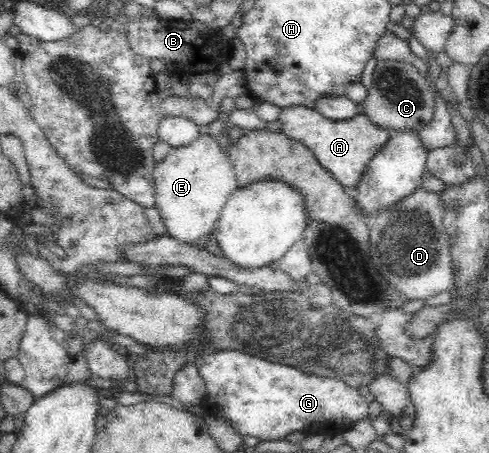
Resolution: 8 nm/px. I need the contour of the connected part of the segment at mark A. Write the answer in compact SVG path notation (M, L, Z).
M288 106L288 108L283 108L280 111L278 119L283 126L281 132L288 136L288 138L307 146L316 157L316 160L338 182L342 183L342 186L346 186L346 188L356 188L356 184L358 184L358 180L360 180L366 165L390 138L386 129L372 124L364 113L354 114L352 117L344 120L332 120L326 118L314 108L308 108L307 106Z

